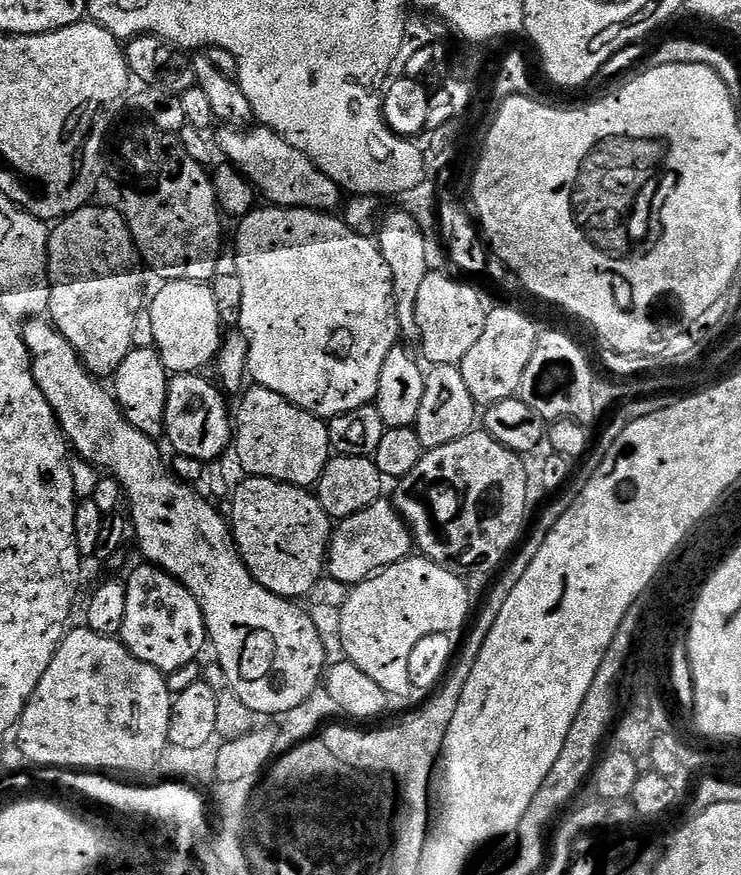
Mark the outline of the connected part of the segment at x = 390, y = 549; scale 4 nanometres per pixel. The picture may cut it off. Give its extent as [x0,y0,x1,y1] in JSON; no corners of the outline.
[326,498,414,586]

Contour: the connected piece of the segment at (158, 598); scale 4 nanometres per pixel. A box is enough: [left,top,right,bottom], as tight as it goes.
[118,563,209,674]

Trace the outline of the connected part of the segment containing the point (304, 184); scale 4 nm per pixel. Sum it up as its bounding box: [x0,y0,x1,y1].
[220,126,342,213]

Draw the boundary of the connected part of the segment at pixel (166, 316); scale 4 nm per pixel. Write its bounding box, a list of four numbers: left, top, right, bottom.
[146,280,222,373]

